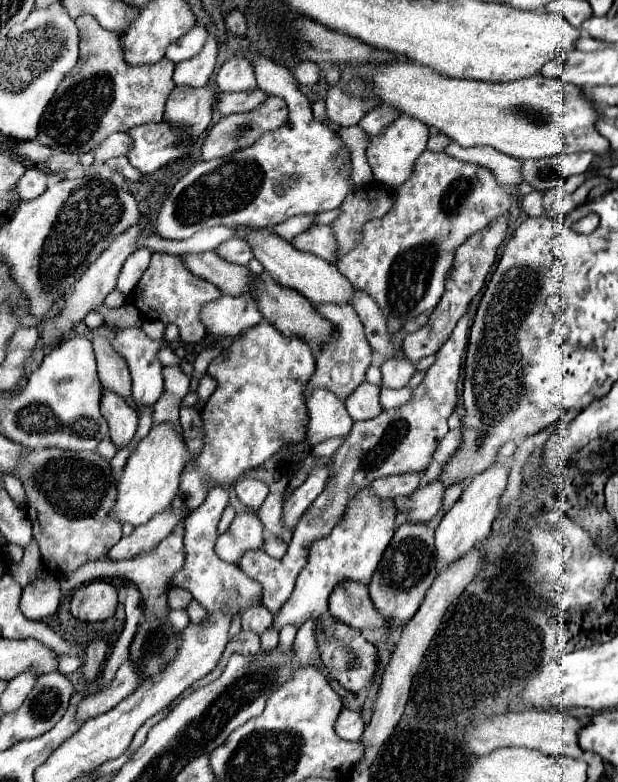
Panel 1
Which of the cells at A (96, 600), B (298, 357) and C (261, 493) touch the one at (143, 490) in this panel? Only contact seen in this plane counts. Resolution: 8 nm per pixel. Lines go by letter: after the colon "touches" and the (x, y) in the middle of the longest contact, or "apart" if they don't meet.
A: apart
B: touches (179, 479)
C: apart

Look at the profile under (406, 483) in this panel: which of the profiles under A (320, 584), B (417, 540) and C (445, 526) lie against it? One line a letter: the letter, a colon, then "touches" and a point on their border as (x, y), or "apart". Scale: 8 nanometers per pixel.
A: touches (378, 496)
B: apart
C: apart

